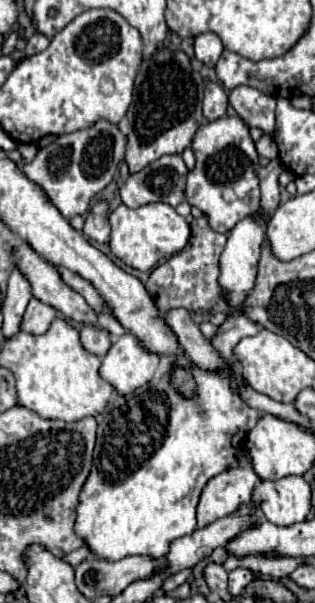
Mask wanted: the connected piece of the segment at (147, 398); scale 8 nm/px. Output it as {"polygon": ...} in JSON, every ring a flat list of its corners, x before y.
{"polygon":[[193,366,191,372,197,380,195,398,181,396,173,388,169,374,165,374,155,386,127,396,125,406,111,410,99,424,93,466,79,492,79,504,75,508,75,534,85,540,87,548,95,556,103,560,121,560,129,554,163,558,171,540,187,536,197,528,195,508,203,484,227,468,251,466,243,442,261,414,247,408,247,404,231,392,229,376,203,372,197,366]]}

